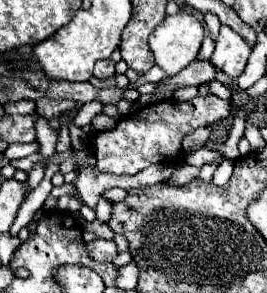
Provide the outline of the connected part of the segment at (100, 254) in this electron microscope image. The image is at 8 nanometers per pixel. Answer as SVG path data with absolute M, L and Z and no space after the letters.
M92 240L86 244L88 254L98 262L112 262L116 256L116 244L108 240Z

